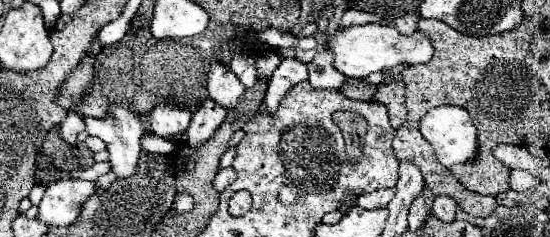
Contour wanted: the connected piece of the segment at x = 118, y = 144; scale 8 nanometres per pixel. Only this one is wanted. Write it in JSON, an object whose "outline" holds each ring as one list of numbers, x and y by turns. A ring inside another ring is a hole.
{"outline":[[113,104,105,118,85,118,87,132,99,136,111,154,111,168,119,178,127,178,137,172,137,160,141,154,139,140,149,130,149,118,135,114,127,106]]}

